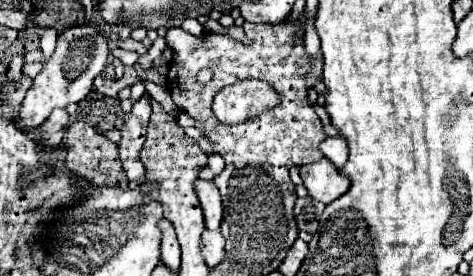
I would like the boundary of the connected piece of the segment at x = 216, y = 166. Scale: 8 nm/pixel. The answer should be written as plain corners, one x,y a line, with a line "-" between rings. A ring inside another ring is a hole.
209,154
209,162
207,162
207,166
203,168
203,172
199,174
199,178
201,180
213,180
221,170
225,168
225,164
223,164
223,158
219,156
219,154

